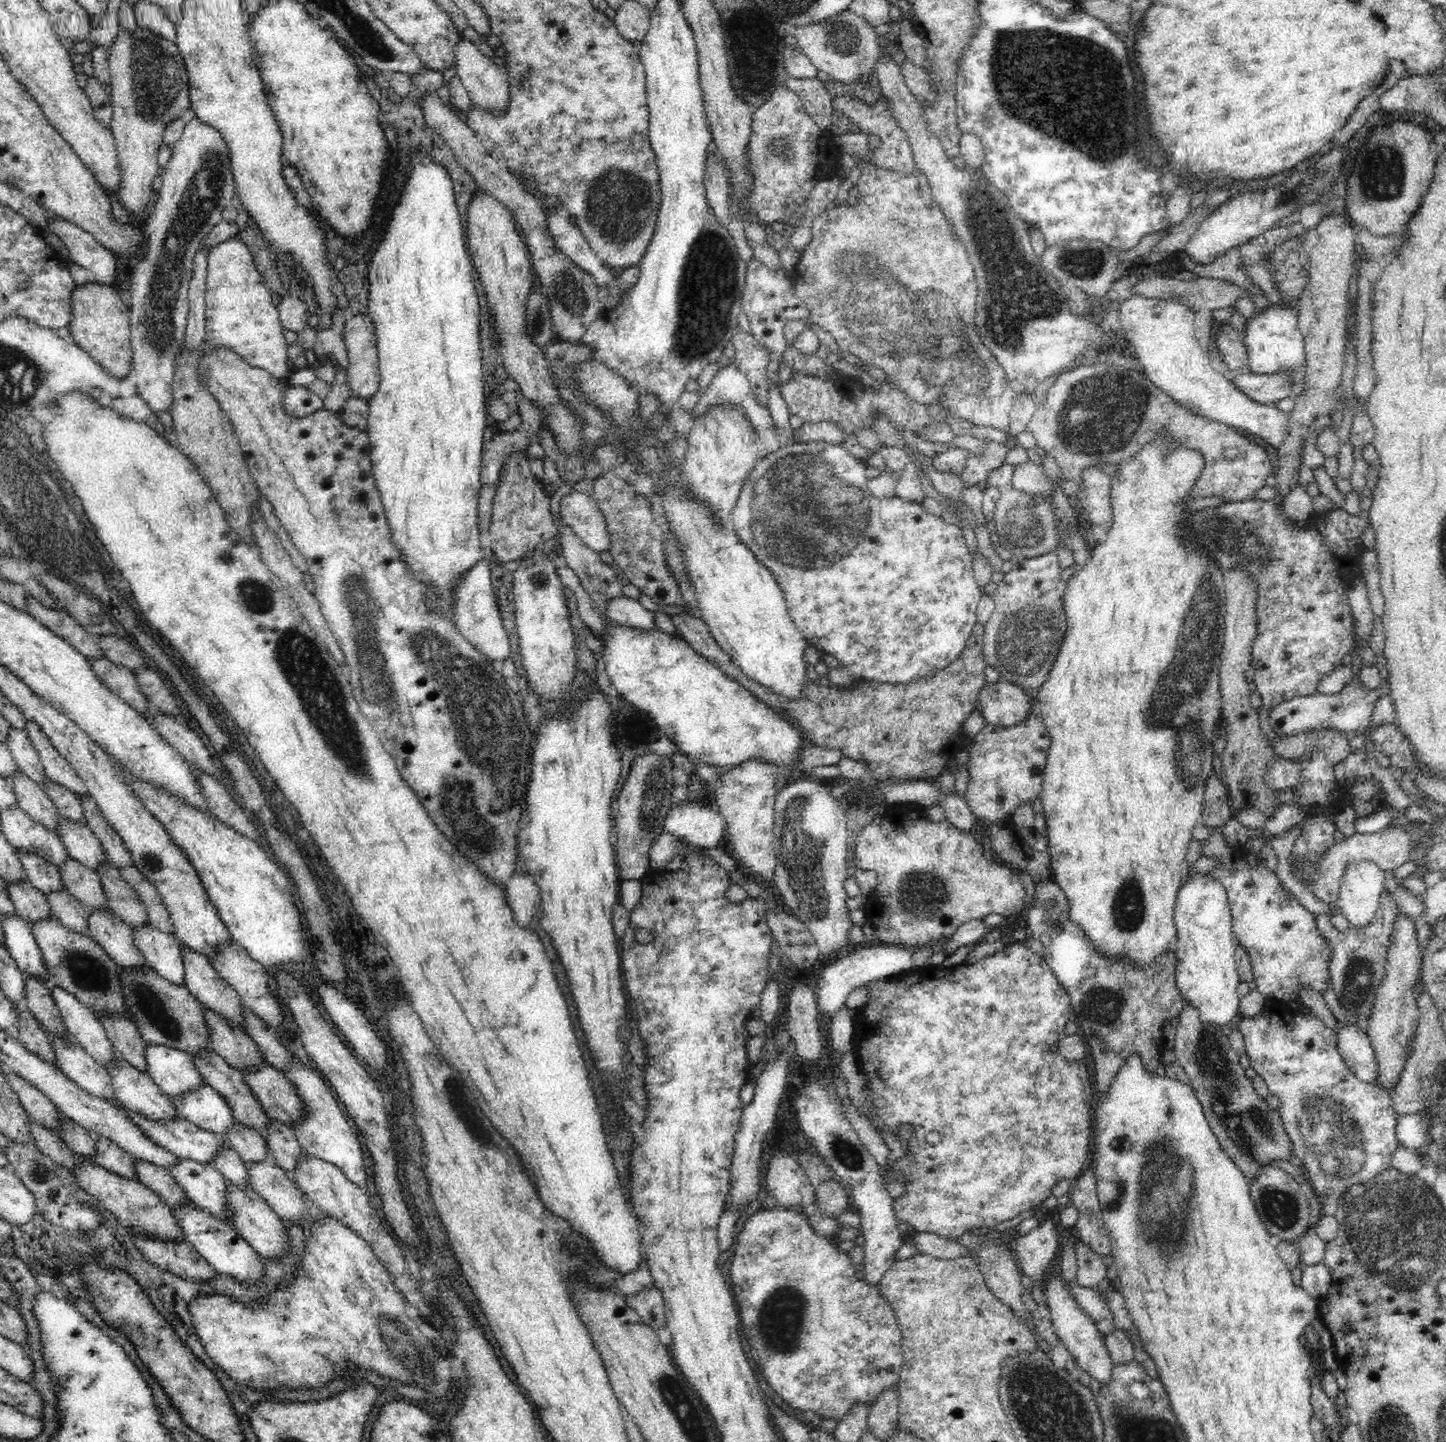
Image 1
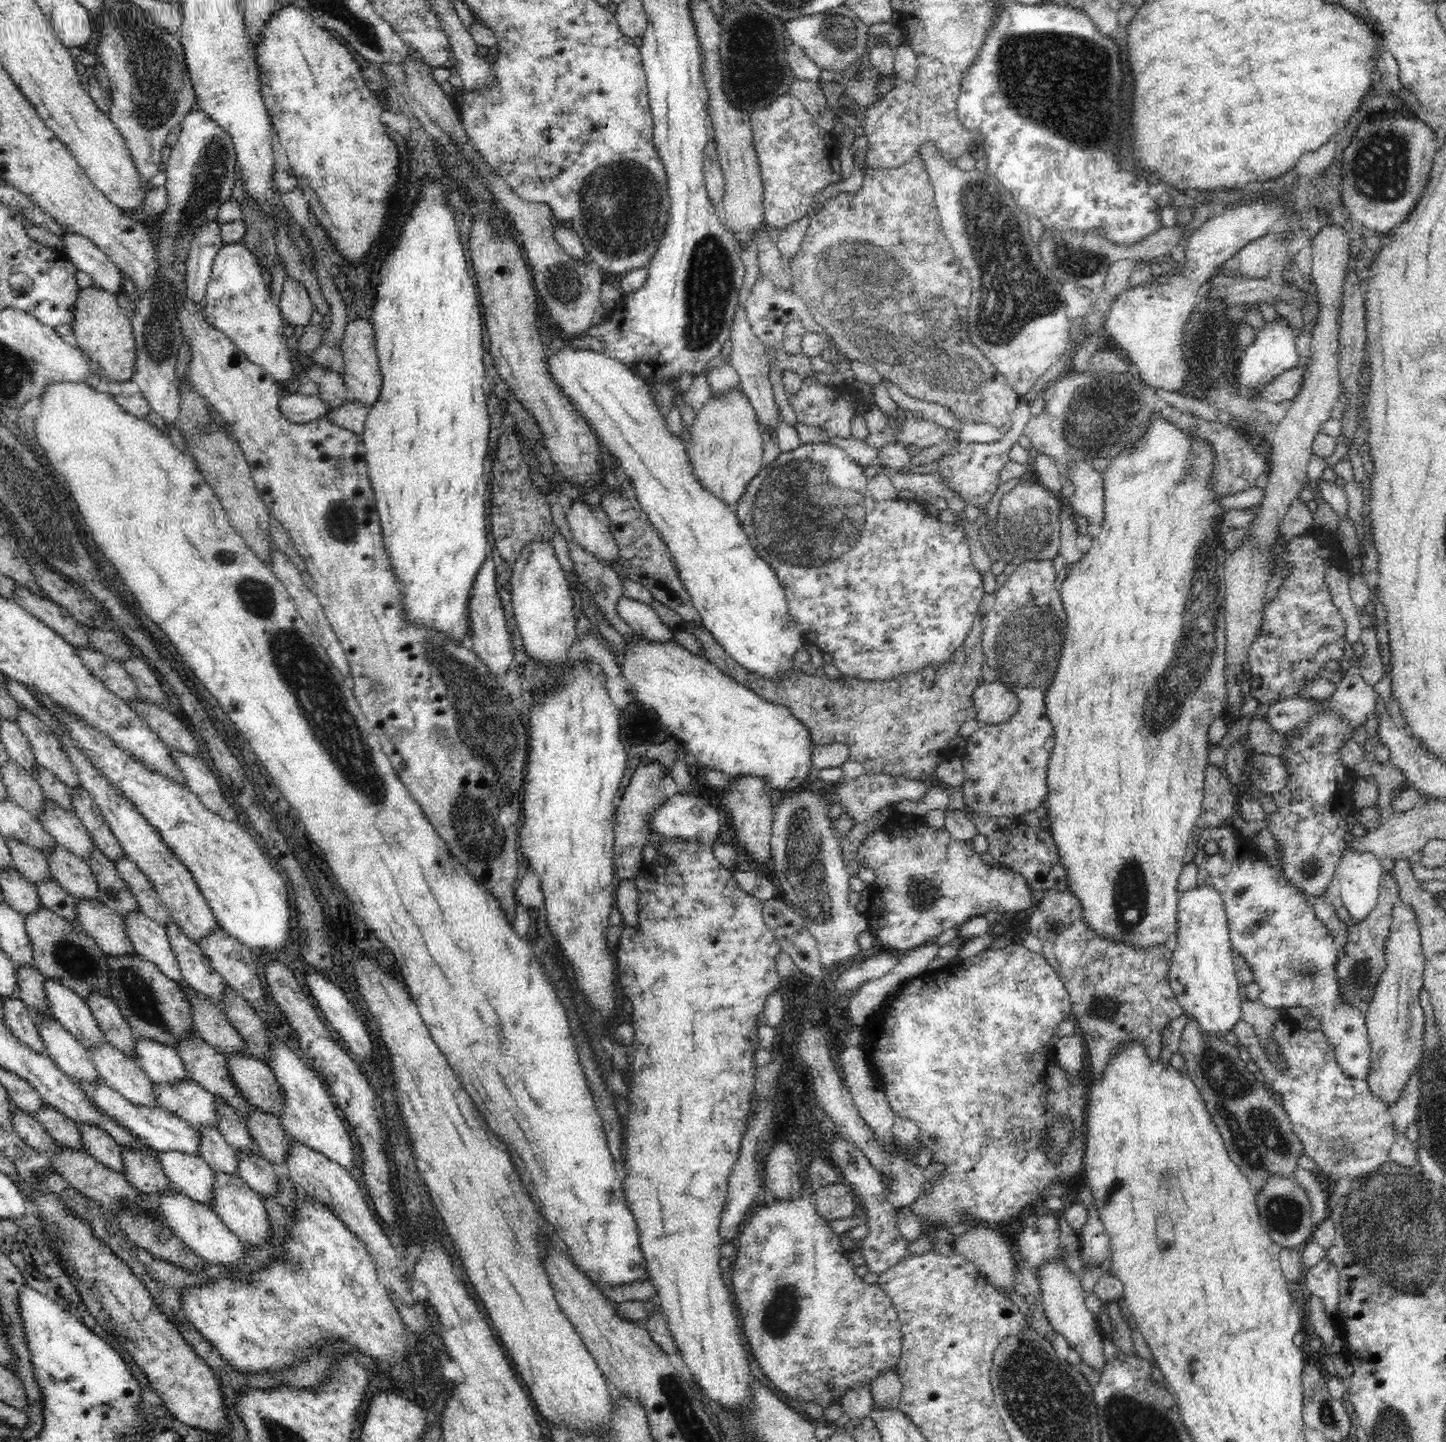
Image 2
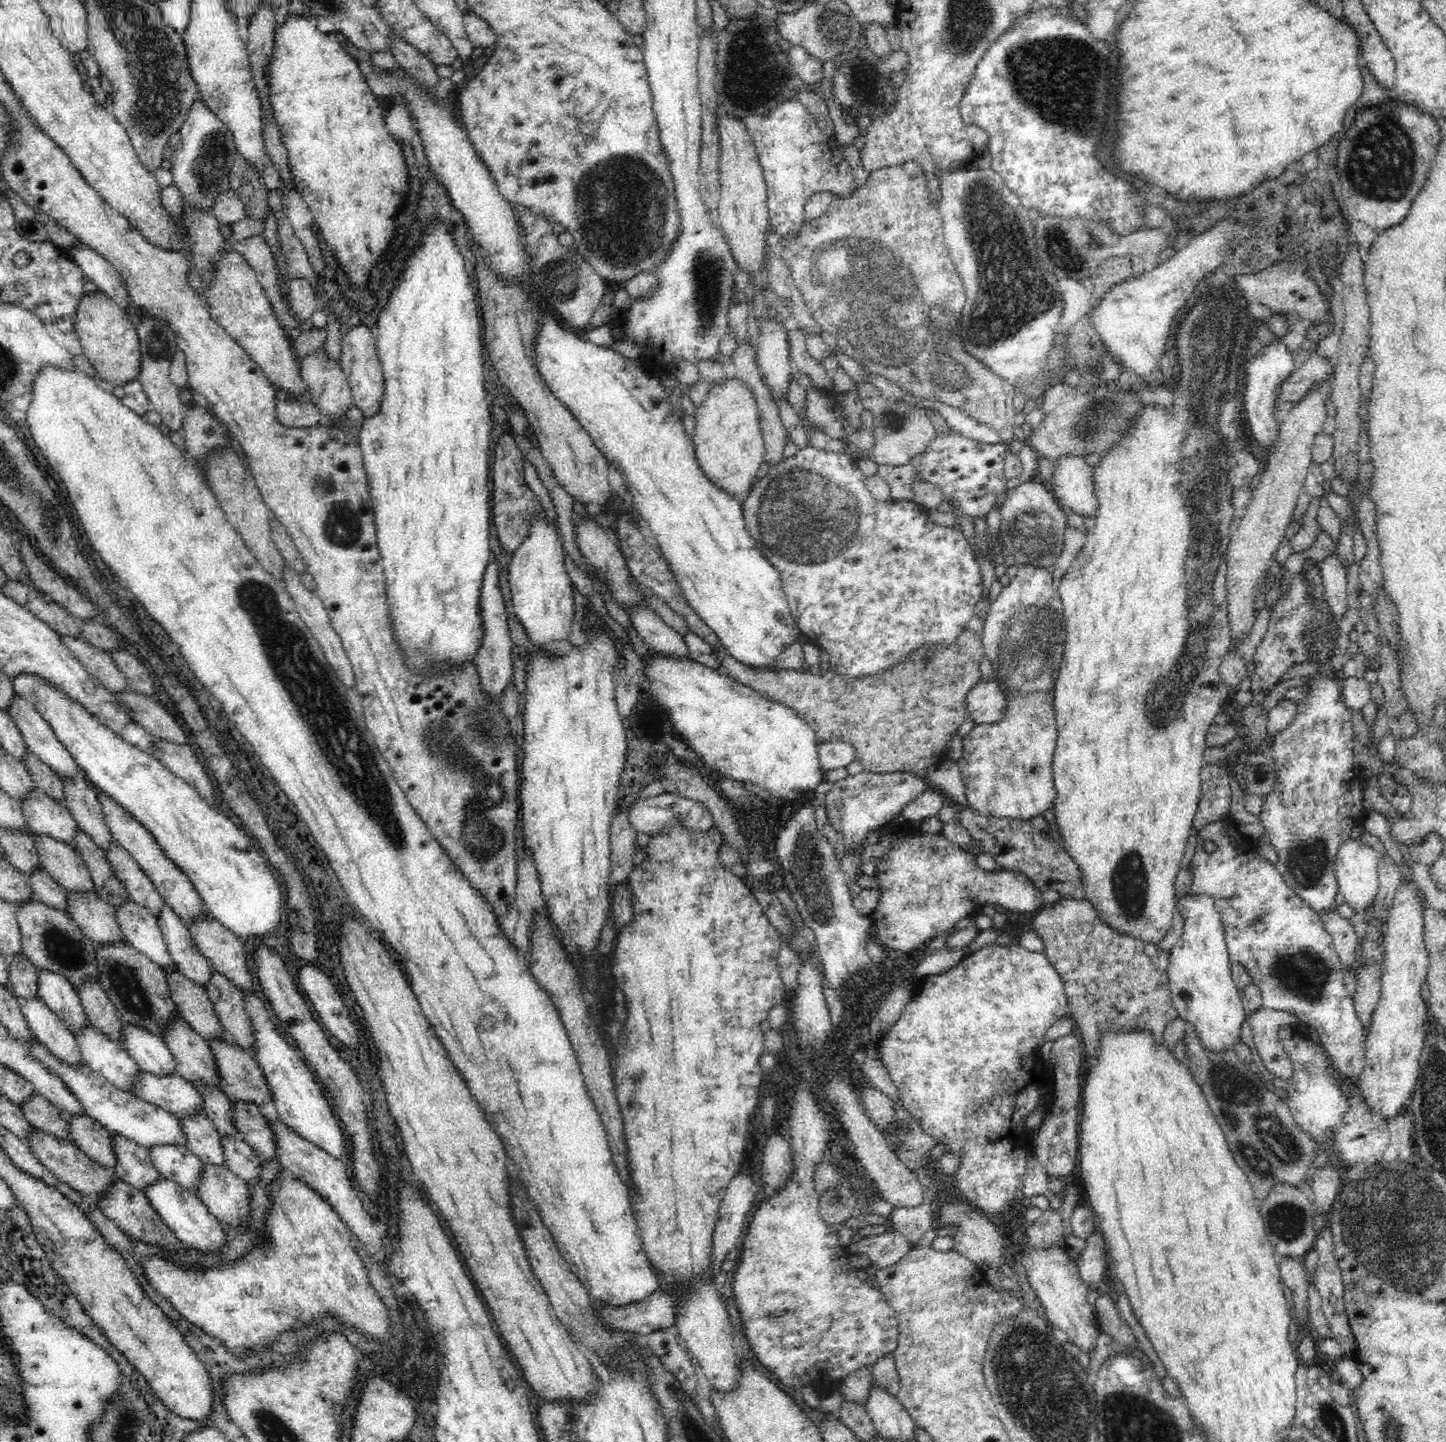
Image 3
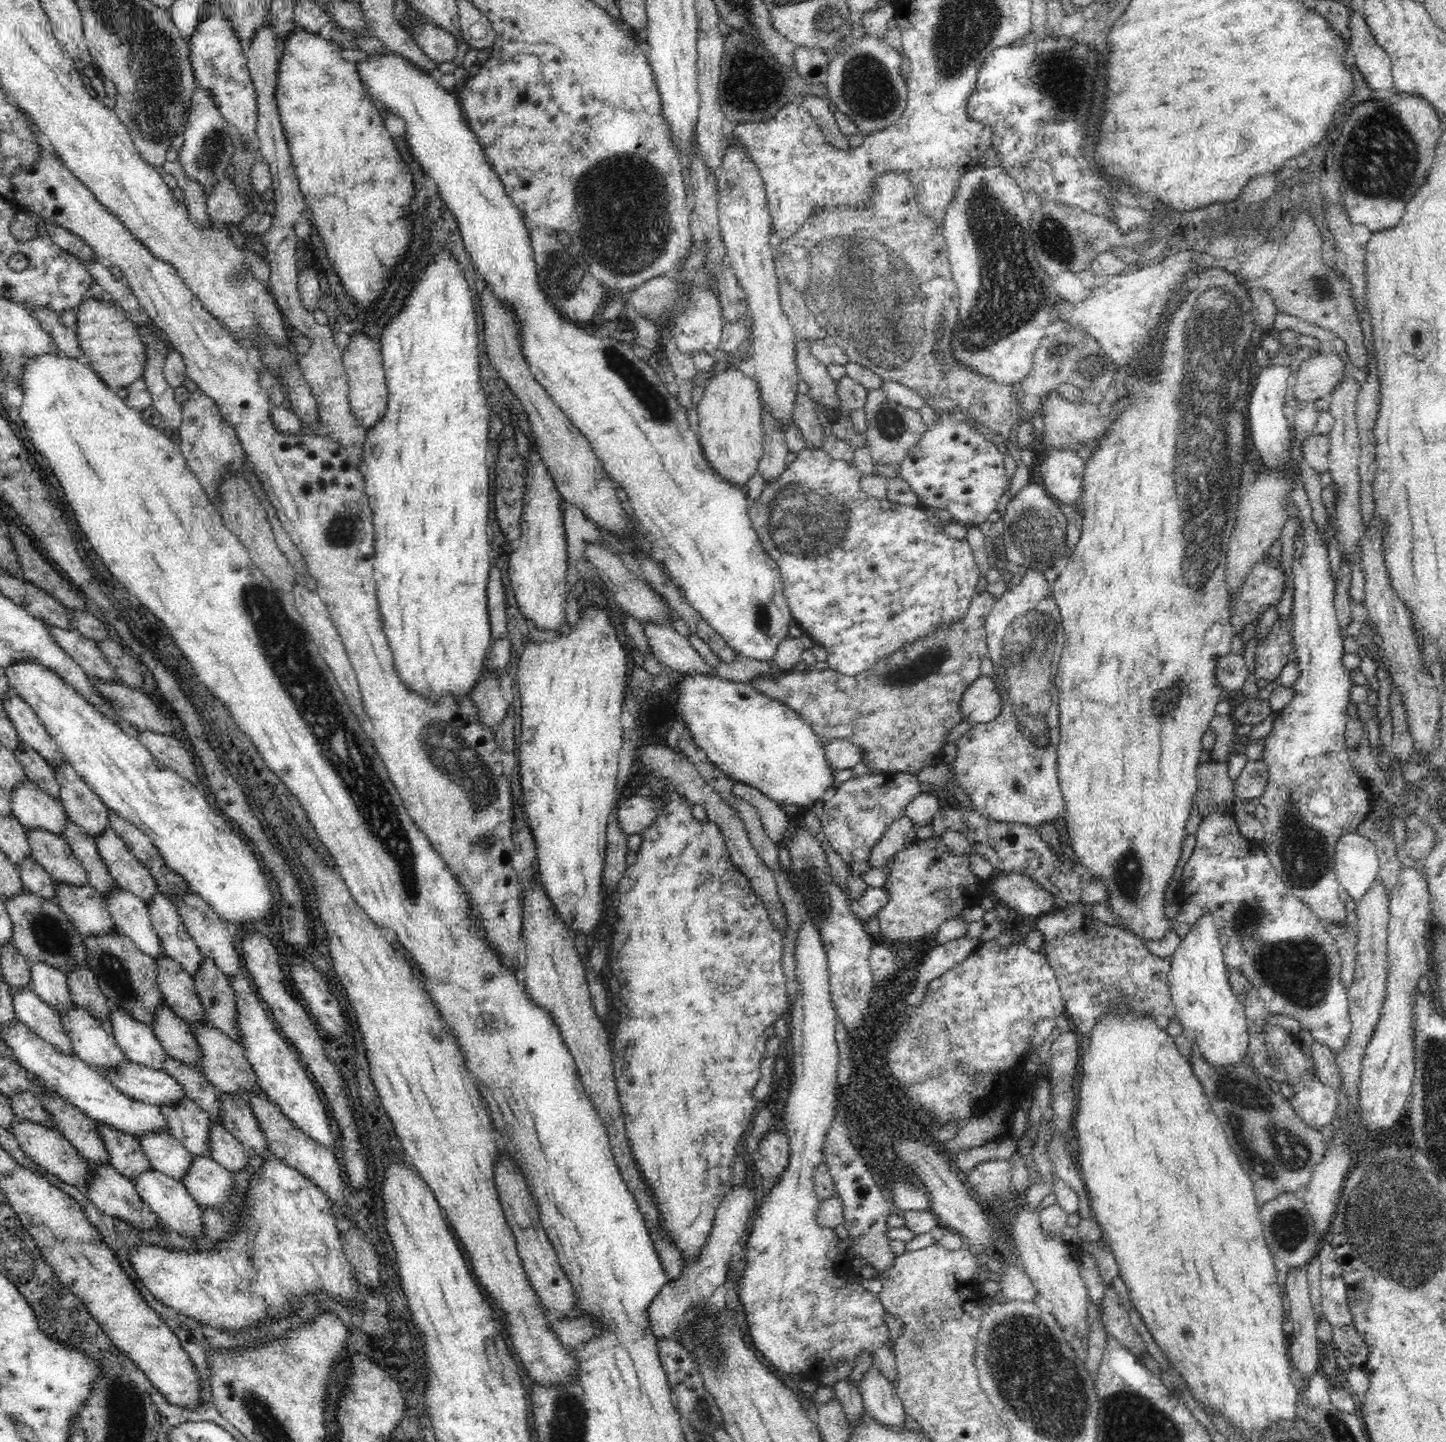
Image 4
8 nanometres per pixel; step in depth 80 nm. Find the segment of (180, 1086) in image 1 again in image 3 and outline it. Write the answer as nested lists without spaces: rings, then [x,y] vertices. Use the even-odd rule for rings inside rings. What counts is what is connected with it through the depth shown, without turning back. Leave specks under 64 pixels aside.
[[[122,1021],[123,1048],[134,1059],[141,1072],[156,1076],[176,1073],[176,1062],[164,1040],[145,1028]]]

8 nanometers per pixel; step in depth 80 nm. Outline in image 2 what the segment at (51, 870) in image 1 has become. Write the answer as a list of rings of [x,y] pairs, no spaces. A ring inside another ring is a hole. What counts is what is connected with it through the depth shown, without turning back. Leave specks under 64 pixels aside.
[[[6,839],[12,853],[13,868],[22,873],[32,884],[53,880],[46,856],[39,850],[22,841]]]

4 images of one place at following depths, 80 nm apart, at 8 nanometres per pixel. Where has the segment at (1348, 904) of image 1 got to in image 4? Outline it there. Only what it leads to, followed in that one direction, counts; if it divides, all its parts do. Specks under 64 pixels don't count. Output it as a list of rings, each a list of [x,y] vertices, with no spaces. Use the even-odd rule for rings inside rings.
[[[1356,831],[1344,834],[1336,844],[1334,864],[1340,889],[1360,902],[1378,876],[1379,858],[1374,841]]]

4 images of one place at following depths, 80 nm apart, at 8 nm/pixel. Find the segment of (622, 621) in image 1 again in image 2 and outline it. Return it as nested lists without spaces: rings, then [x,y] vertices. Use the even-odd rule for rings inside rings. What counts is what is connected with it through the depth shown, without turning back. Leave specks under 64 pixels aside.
[[[622,596],[617,602],[618,616],[632,627],[634,633],[650,641],[675,641],[670,627],[650,605]]]

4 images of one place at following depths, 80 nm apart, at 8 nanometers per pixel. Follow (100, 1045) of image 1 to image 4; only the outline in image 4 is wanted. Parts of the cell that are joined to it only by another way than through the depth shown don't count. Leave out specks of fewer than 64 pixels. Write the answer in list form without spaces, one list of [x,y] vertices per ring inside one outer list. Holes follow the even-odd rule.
[[[30,962],[30,989],[57,1013],[72,1006],[66,974],[45,962]]]

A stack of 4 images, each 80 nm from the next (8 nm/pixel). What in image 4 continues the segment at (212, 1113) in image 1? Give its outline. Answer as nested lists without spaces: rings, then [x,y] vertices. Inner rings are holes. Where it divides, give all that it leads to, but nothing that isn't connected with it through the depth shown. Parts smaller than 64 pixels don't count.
[[[131,1060],[106,1070],[94,1069],[123,1095],[146,1104],[176,1106],[187,1098],[184,1087],[164,1070],[150,1069]]]

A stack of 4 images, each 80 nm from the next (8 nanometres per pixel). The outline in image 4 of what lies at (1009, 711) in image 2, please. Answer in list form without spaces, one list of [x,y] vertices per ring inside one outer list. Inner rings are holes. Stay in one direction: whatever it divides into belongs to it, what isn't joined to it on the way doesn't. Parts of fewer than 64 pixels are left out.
[[[980,675],[963,694],[961,714],[963,715],[963,719],[972,725],[976,723],[987,724],[993,722],[999,716],[1002,706],[1001,694],[997,692],[997,686],[992,676]]]

